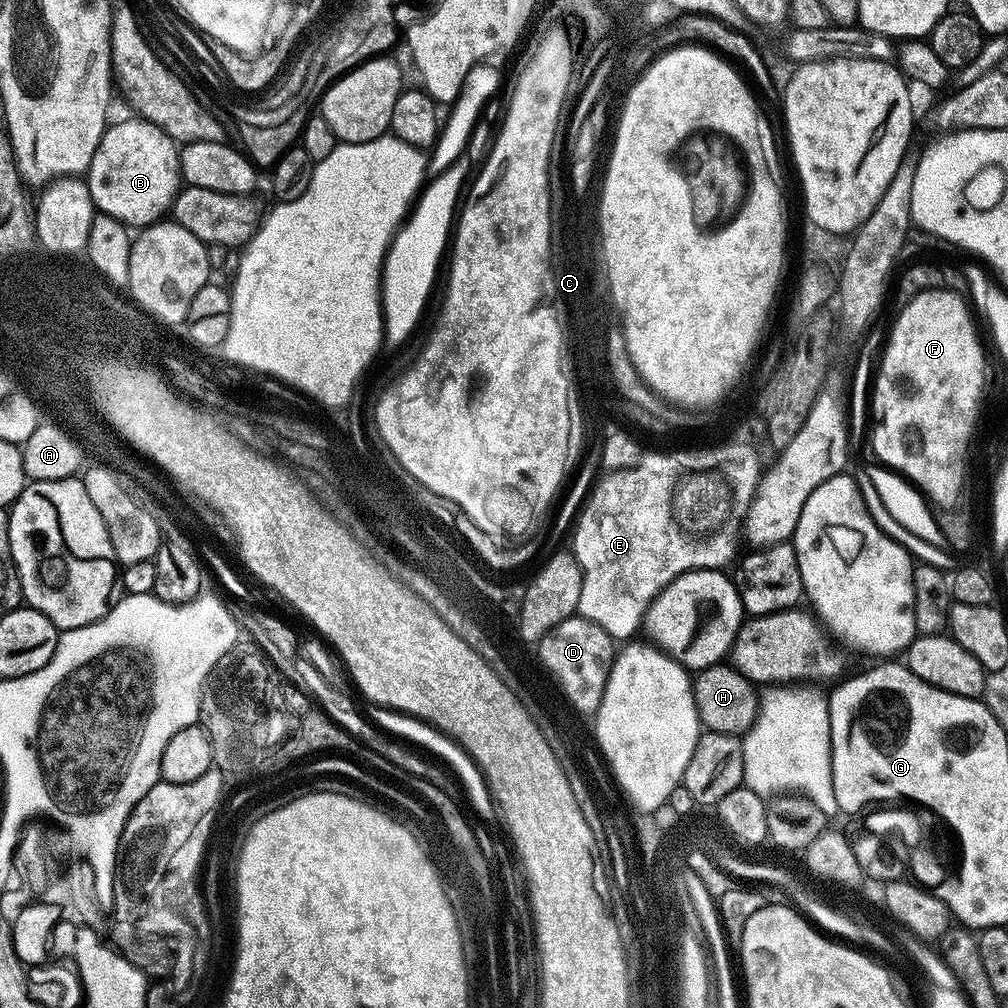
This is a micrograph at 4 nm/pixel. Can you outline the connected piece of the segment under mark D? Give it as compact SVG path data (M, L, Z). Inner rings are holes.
M579 614L567 616L561 624L554 626L554 630L550 630L538 641L541 664L551 673L551 679L560 683L558 688L563 699L580 714L595 714L600 708L617 651L612 636L606 634L602 626Z

